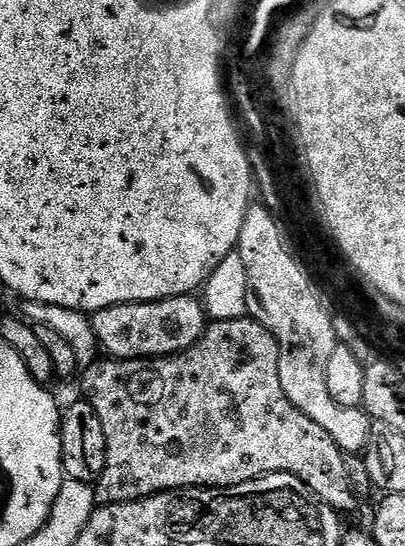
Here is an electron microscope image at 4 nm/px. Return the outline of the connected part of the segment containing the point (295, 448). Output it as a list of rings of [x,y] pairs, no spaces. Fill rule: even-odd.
[[[248,316],[224,322],[212,321],[203,335],[189,348],[179,354],[167,354],[163,358],[113,358],[104,357],[82,371],[83,390],[86,401],[91,403],[94,412],[100,417],[107,441],[107,459],[104,471],[94,483],[96,503],[139,502],[143,498],[152,498],[164,492],[182,492],[188,488],[218,488],[245,484],[254,478],[263,478],[266,474],[292,474],[297,476],[325,504],[340,512],[351,510],[355,506],[355,494],[351,491],[351,478],[347,475],[347,462],[343,451],[333,444],[333,436],[325,432],[318,424],[313,424],[305,412],[293,408],[293,400],[285,396],[281,388],[281,360],[277,340],[260,322]]]

